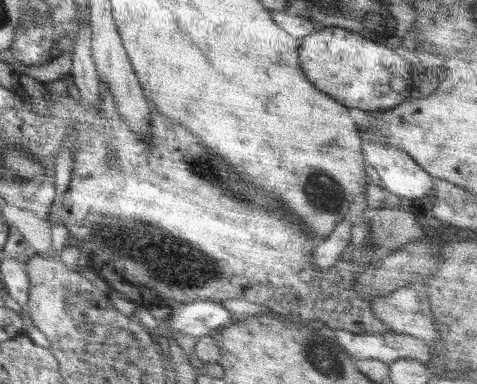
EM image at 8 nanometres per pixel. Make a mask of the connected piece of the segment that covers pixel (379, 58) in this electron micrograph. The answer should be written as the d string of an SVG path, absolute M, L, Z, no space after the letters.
M335 26L316 29L301 40L297 53L305 77L345 107L379 111L397 107L410 98L415 62L408 61L394 49Z

